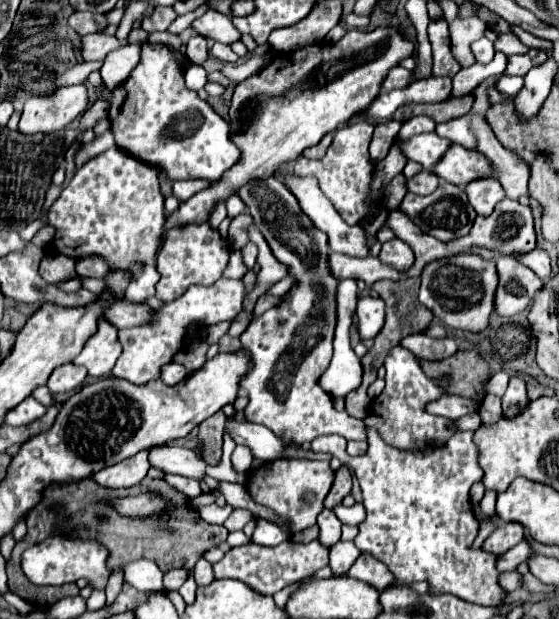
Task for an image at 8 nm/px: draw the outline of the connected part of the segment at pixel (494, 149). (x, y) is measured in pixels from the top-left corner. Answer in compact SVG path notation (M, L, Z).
M471 115L471 131L477 139L477 145L473 147L477 153L481 153L493 167L493 175L503 183L509 199L519 199L527 195L527 179L529 179L529 163L523 161L519 155L507 151L487 125L487 121L477 115Z

